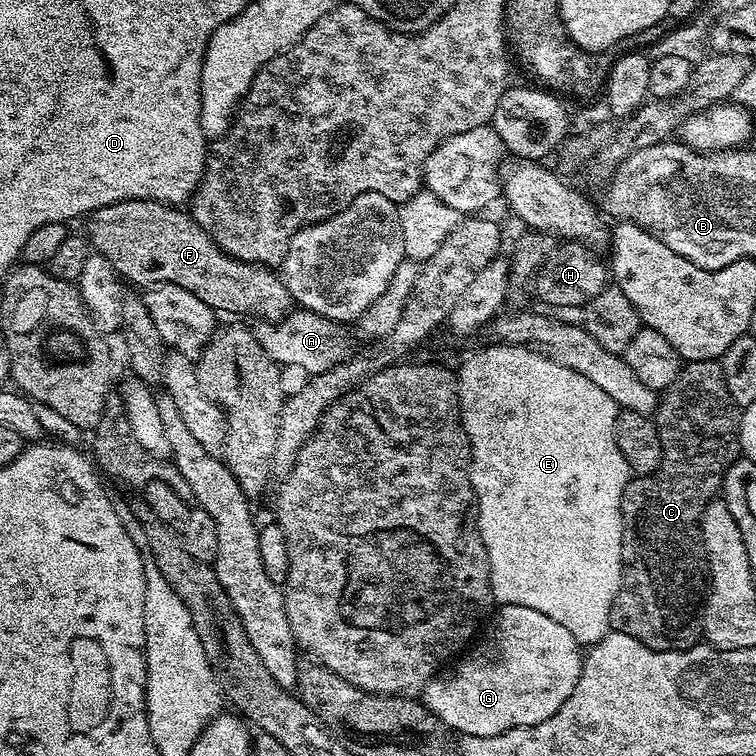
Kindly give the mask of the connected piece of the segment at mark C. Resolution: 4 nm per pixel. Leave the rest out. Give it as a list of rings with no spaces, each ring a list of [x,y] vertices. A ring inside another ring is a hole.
[[[690,360],[681,367],[678,378],[670,382],[670,386],[664,389],[659,397],[654,413],[656,429],[662,442],[662,462],[656,472],[649,476],[636,476],[629,479],[628,485],[622,494],[622,506],[620,507],[620,560],[624,563],[624,579],[620,581],[620,589],[612,603],[610,610],[610,628],[613,632],[630,634],[638,642],[642,642],[655,652],[681,652],[684,648],[695,648],[701,643],[704,634],[704,601],[708,598],[708,563],[704,557],[704,547],[700,541],[700,519],[706,510],[708,503],[721,495],[724,486],[724,475],[735,460],[741,459],[740,450],[740,414],[741,409],[730,398],[726,390],[726,378],[722,374],[722,366],[719,360]]]

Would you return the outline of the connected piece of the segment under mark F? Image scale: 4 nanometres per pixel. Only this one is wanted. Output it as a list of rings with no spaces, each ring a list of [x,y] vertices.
[[[123,200],[110,206],[102,206],[91,213],[92,225],[86,229],[91,247],[99,255],[106,257],[114,270],[125,281],[143,286],[173,284],[182,286],[182,290],[190,290],[194,298],[202,298],[206,306],[217,314],[237,312],[240,316],[257,316],[260,322],[279,322],[293,311],[294,301],[290,290],[284,284],[283,275],[279,271],[268,268],[265,264],[242,262],[238,258],[228,256],[198,226],[198,222],[183,207],[163,204],[157,200]]]

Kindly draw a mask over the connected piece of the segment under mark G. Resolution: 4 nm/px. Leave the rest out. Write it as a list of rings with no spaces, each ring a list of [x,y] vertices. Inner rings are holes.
[[[501,604],[495,616],[496,624],[487,625],[484,644],[478,645],[472,656],[461,655],[455,662],[441,668],[422,690],[422,703],[443,722],[445,728],[460,736],[493,736],[511,728],[546,722],[546,718],[553,716],[562,702],[574,694],[574,686],[578,686],[582,645],[566,626],[554,622],[554,618],[546,618],[546,614],[539,610],[530,610],[530,606]]]

